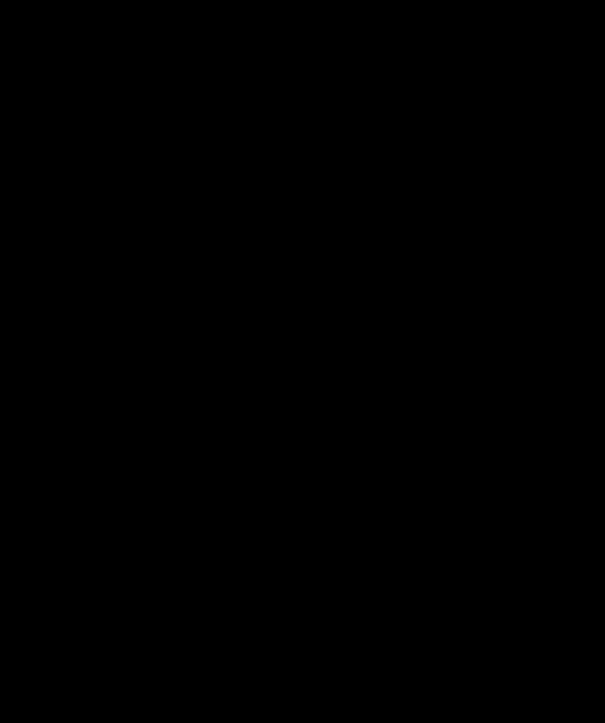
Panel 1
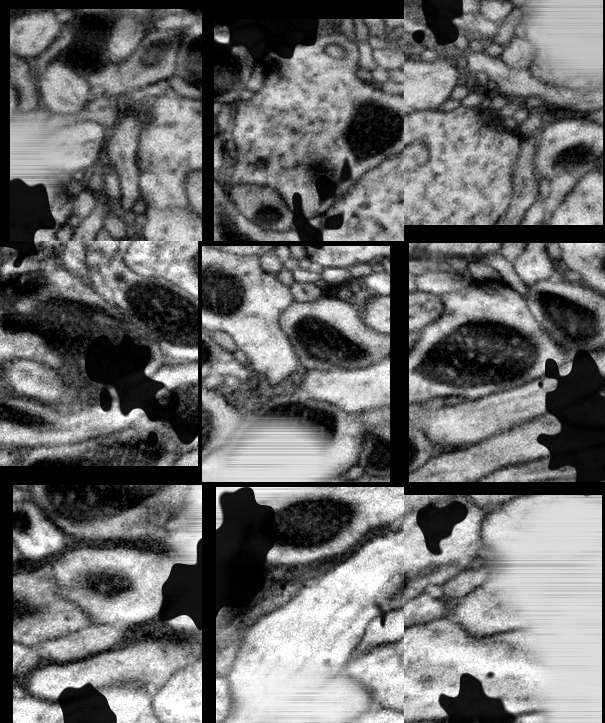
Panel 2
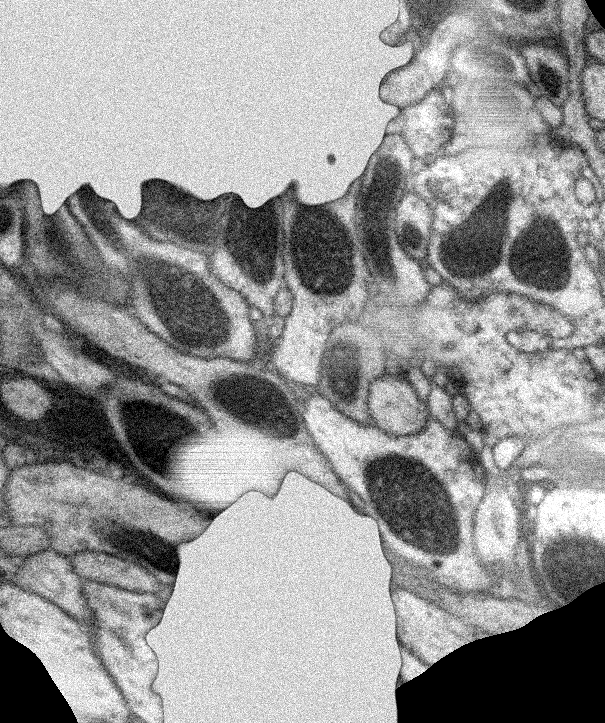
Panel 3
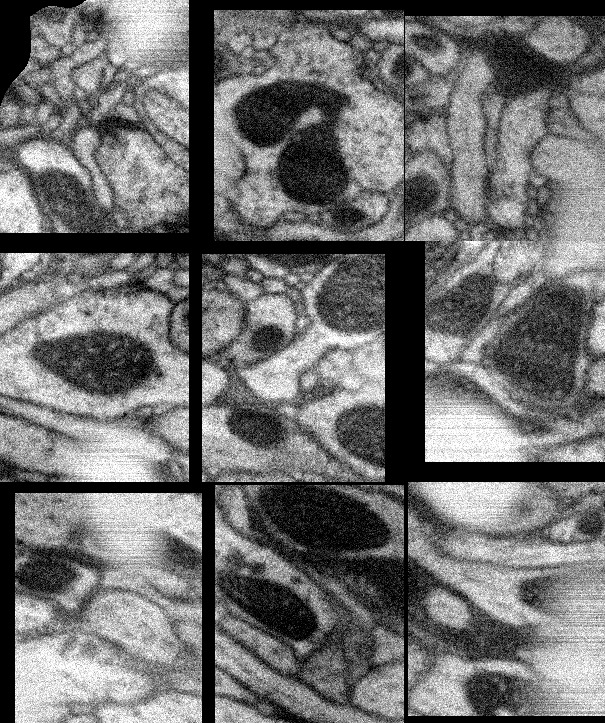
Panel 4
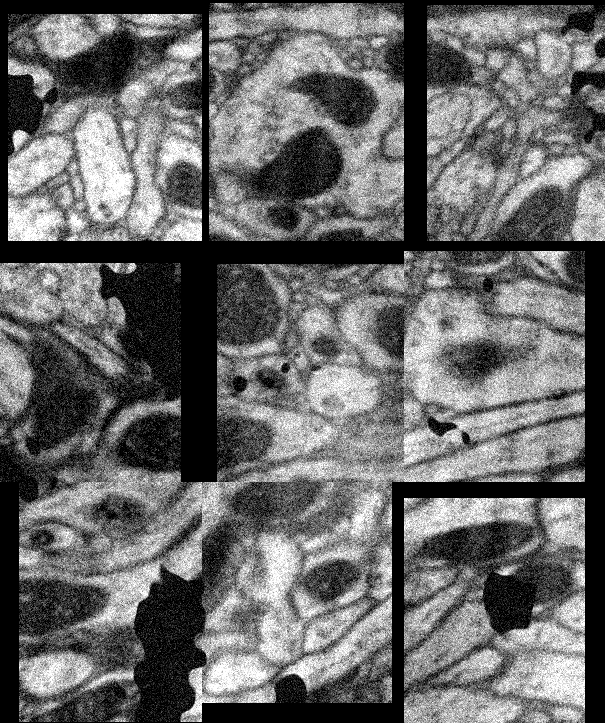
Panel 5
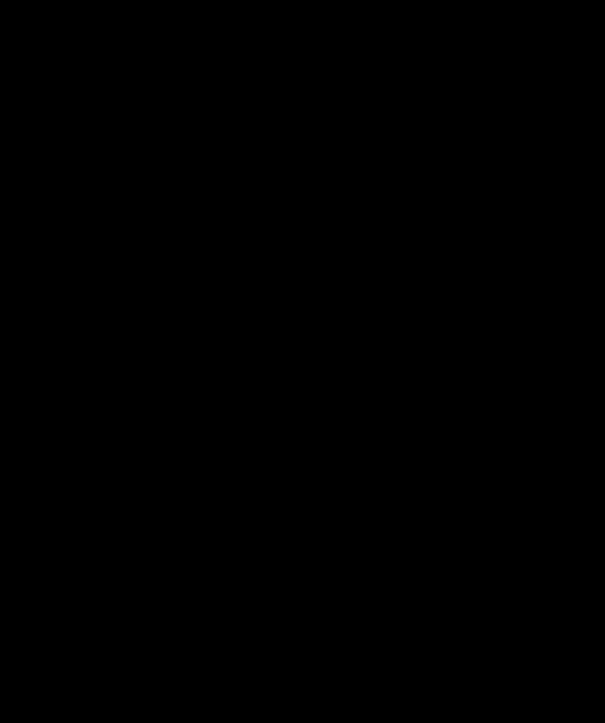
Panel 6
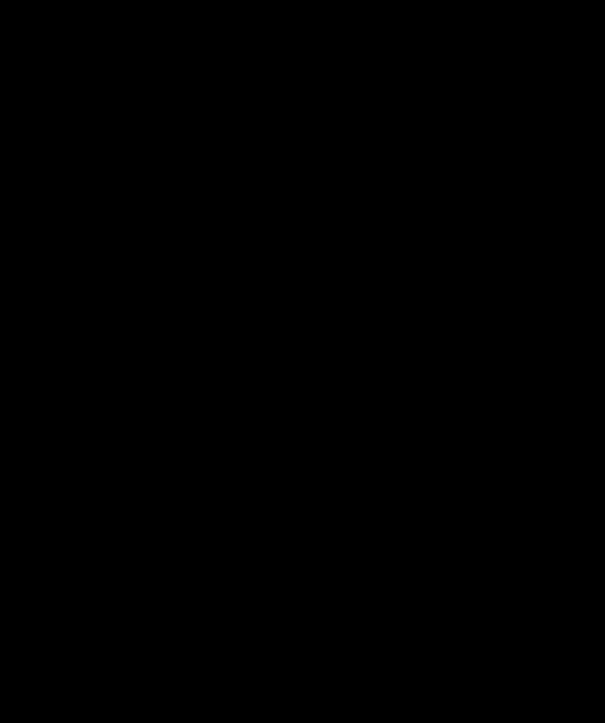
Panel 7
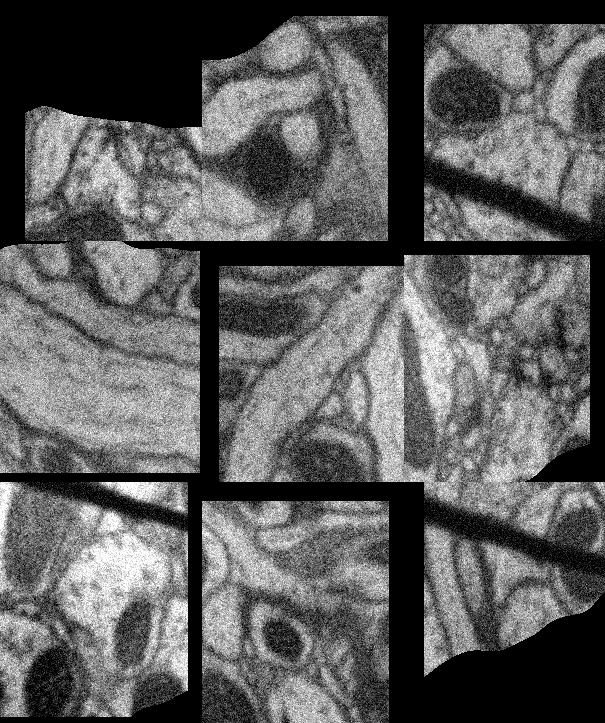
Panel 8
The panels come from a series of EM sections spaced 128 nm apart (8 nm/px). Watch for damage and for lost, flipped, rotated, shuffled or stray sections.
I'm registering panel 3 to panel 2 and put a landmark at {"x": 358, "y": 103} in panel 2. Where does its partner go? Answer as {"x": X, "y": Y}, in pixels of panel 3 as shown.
{"x": 553, "y": 238}

